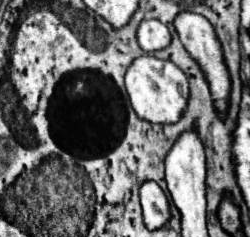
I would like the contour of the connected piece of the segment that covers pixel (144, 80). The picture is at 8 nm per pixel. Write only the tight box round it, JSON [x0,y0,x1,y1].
[126,54,188,124]

